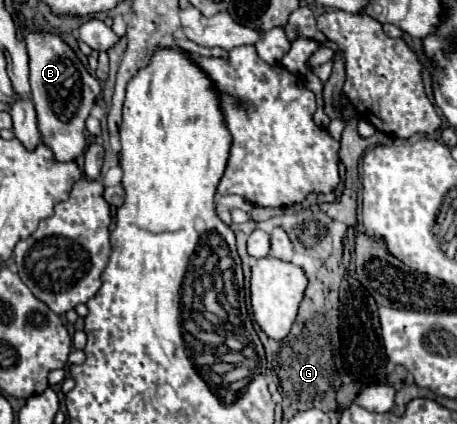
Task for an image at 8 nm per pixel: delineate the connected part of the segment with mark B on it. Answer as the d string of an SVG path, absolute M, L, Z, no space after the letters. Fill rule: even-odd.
M24 29L24 41L30 57L32 103L38 113L38 131L42 135L42 143L52 149L56 161L76 161L86 149L84 121L88 119L94 101L102 91L100 81L90 77L76 53L58 35Z

